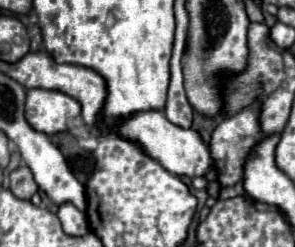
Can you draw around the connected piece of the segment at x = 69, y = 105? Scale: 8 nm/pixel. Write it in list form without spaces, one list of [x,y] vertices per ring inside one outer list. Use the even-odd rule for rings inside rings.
[[[32,88],[26,92],[26,120],[28,124],[48,136],[64,132],[68,116],[78,116],[80,104],[58,90]]]

